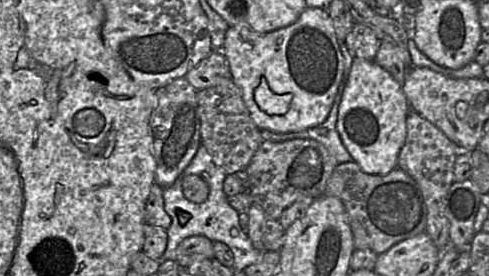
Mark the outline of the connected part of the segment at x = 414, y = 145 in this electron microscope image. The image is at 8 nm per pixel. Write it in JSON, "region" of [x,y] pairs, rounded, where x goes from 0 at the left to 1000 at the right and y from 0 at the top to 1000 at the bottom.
{"region":[[[838,399],[830,428],[830,507],[814,565],[814,601],[838,634],[853,663],[873,750],[869,841],[902,909],[916,899],[918,793],[912,775],[914,707],[928,656],[928,591],[943,551],[900,467]]]}

